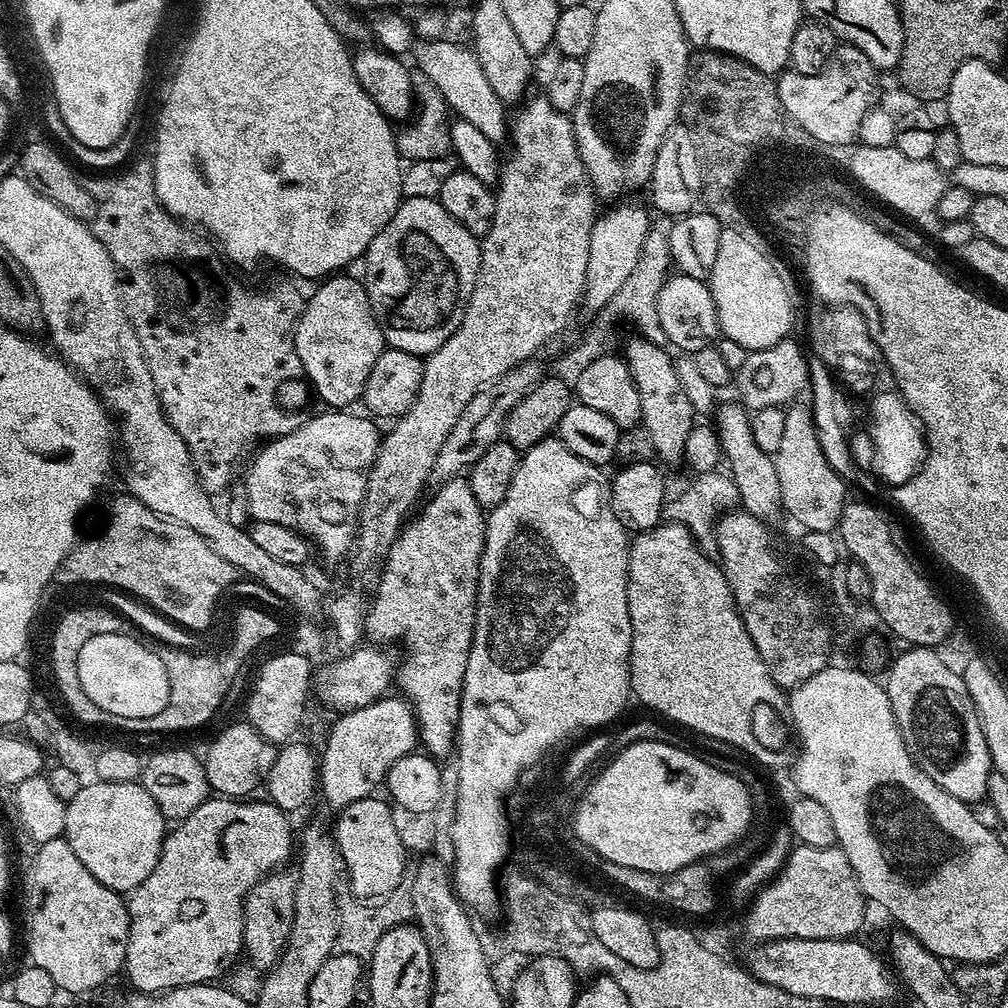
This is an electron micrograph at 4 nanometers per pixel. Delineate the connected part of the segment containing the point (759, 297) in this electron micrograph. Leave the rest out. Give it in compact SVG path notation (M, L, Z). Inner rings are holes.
M725 228L720 233L718 238L718 258L714 258L714 270L708 275L707 286L712 292L712 297L714 298L714 306L718 310L718 322L720 323L720 336L723 339L729 340L730 342L738 342L738 346L746 346L748 353L757 352L758 350L766 350L770 346L774 346L778 342L782 342L789 335L788 332L792 328L792 300L788 297L788 288L784 285L784 280L780 277L780 272L778 269L772 265L774 263L773 257L768 257L766 253L761 249L759 243L749 243L744 239L743 235L736 232L732 228Z

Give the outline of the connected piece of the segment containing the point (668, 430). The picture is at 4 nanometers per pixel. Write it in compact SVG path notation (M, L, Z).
M635 339L622 350L622 357L628 363L634 386L638 386L638 398L642 398L642 427L650 434L650 442L654 442L655 459L661 465L679 465L684 459L686 438L694 423L690 398L686 398L686 390L682 390L682 382L678 382L673 357L668 357L667 351L653 342Z

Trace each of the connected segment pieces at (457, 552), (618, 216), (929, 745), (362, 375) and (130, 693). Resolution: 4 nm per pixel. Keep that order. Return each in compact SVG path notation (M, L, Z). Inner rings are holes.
M467 479L448 480L435 491L428 505L424 509L421 507L405 523L390 546L364 614L364 636L372 639L369 641L376 646L389 646L395 640L404 639L404 661L401 664L399 661L395 669L394 684L397 689L400 687L399 695L412 708L412 715L416 717L418 740L422 748L424 744L423 751L433 758L441 758L451 757L456 747L466 662L470 658L470 646L474 638L486 512L474 498L474 490L470 490Z
M616 202L612 209L609 210L608 213L597 215L596 222L592 226L592 233L590 234L590 242L588 245L590 246L590 254L586 258L586 282L584 283L584 295L582 297L582 308L583 311L588 311L588 314L596 314L600 310L602 310L606 305L610 302L612 298L614 298L614 294L621 289L622 282L625 281L627 277L629 277L629 273L633 272L634 266L638 261L638 256L642 253L642 246L643 242L646 240L647 232L648 232L648 225L650 223L650 212L647 207L646 209L643 208L640 204L620 204L624 202Z
M912 646L888 668L886 687L894 718L910 754L924 773L946 794L976 806L988 794L988 775L993 772L990 746L986 746L984 725L980 723L961 673L950 670L928 646Z
M333 274L319 285L313 296L307 297L304 312L296 324L296 349L300 359L300 367L311 391L325 400L332 410L348 410L352 403L359 401L364 395L366 378L370 378L370 370L374 370L374 362L386 347L380 324L372 312L368 292L364 288L363 279L356 280L349 274Z
M98 634L82 646L78 655L78 682L95 705L123 718L154 718L168 705L166 666L143 642L126 634Z

